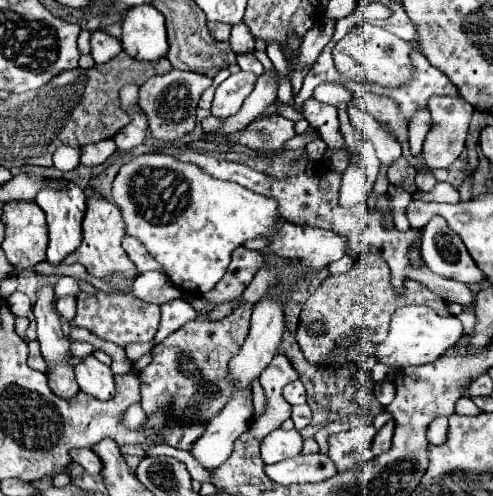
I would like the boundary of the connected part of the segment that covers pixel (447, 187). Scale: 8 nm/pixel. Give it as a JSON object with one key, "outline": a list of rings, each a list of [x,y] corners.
{"outline":[[[436,183],[436,187],[430,193],[414,193],[416,197],[424,201],[438,201],[438,203],[456,203],[460,201],[460,193],[450,183]]]}

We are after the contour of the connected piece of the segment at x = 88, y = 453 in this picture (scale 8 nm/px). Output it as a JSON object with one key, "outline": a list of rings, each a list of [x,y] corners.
{"outline":[[[74,449],[70,451],[70,457],[92,475],[98,475],[102,471],[102,461],[98,459],[98,455],[94,455],[92,449]]]}

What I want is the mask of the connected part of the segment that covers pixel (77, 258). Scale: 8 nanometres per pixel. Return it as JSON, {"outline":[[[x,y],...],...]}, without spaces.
{"outline":[[[86,187],[84,193],[86,193],[86,215],[82,221],[82,243],[80,243],[78,251],[74,251],[74,255],[68,255],[64,259],[64,263],[68,263],[68,265],[82,263],[90,275],[100,277],[100,279],[110,275],[112,271],[124,273],[126,277],[136,277],[138,271],[120,245],[120,239],[124,237],[124,223],[120,217],[120,209],[114,203],[106,201],[102,197],[102,193],[94,187]]]}

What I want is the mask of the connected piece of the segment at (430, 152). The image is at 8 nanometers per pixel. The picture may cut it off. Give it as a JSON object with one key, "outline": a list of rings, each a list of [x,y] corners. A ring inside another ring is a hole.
{"outline":[[[432,97],[430,103],[428,103],[428,111],[432,115],[434,125],[432,125],[432,129],[428,131],[428,135],[424,139],[422,163],[430,169],[450,167],[460,157],[460,153],[464,149],[468,123],[470,123],[474,107],[470,103],[466,103],[464,99],[456,99],[456,97]]]}

